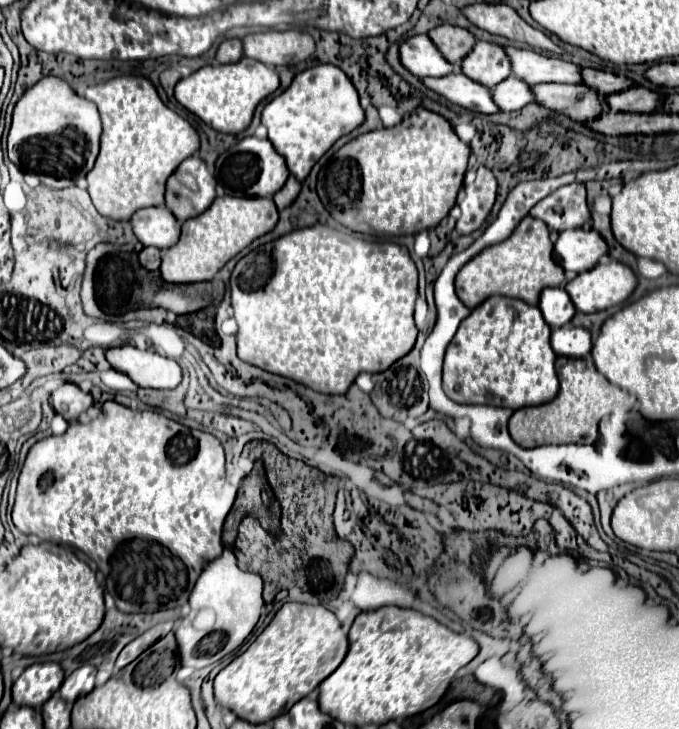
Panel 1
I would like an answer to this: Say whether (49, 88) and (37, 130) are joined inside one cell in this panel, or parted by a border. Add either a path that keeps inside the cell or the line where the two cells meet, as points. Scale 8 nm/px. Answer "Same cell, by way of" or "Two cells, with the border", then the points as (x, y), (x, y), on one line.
Same cell, by way of (47, 109)

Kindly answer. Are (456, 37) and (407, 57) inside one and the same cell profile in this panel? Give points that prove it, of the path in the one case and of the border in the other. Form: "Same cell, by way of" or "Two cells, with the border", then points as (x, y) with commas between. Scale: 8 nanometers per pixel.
Two cells, with the border (427, 34), (440, 51), (440, 54), (448, 62), (459, 64)

